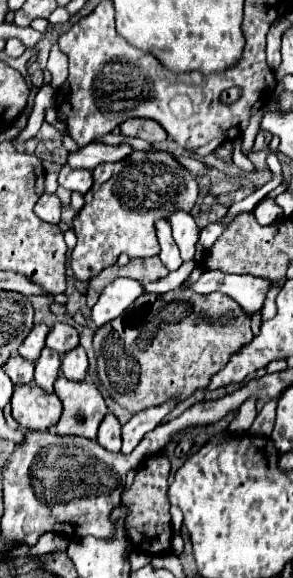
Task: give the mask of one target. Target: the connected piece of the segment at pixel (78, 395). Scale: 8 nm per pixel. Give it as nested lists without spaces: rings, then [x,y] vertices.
[[[58,376],[54,382],[54,394],[62,400],[62,416],[56,422],[56,434],[72,434],[96,440],[98,426],[106,416],[108,408],[102,392],[90,380],[74,382]]]

